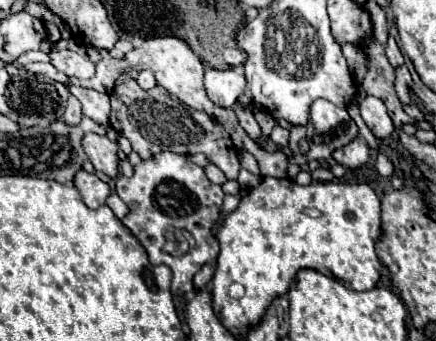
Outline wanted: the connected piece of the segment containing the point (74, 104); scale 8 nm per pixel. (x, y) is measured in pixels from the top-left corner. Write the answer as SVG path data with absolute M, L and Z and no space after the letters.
M69 96L69 100L67 100L67 110L65 110L65 116L63 116L63 120L65 120L65 124L67 126L77 126L79 122L81 122L81 104L79 104L79 100L75 98L75 96Z

